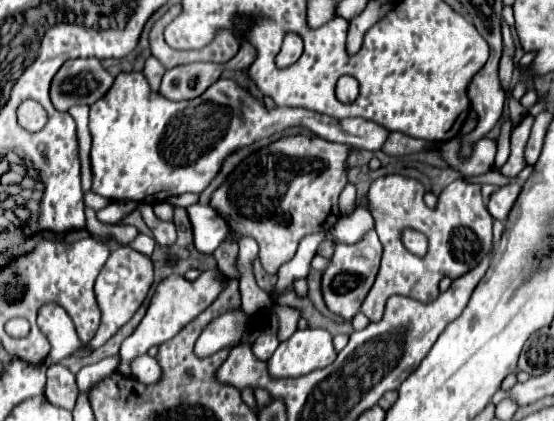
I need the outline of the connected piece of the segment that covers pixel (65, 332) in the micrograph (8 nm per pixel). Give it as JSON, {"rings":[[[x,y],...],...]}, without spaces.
{"rings":[[[46,304],[38,312],[38,328],[50,340],[48,362],[60,362],[66,356],[72,356],[76,350],[82,350],[75,326],[60,306]]]}

